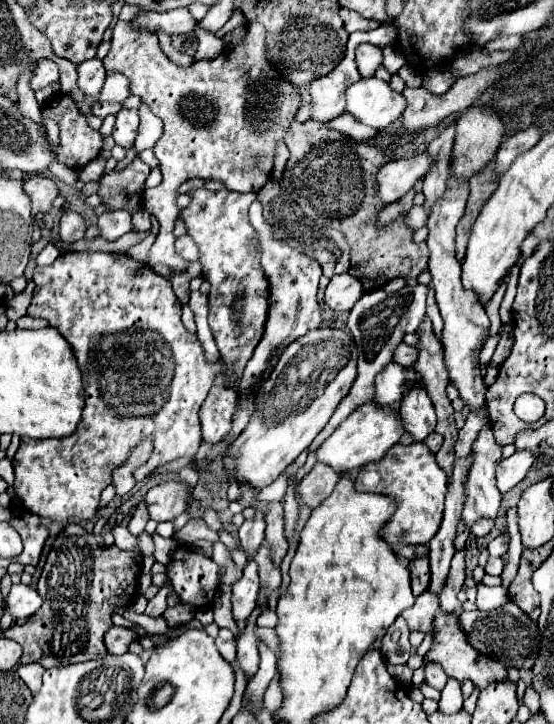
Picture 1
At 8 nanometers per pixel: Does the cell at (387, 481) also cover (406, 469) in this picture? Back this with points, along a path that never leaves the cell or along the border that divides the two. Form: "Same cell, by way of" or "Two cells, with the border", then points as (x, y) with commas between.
Same cell, by way of (395, 474)

